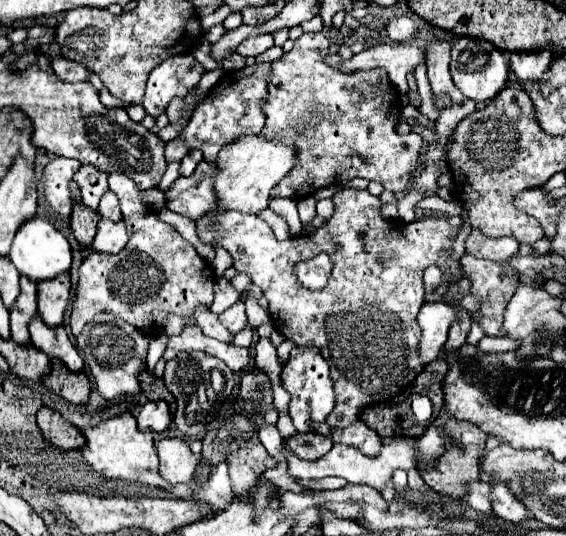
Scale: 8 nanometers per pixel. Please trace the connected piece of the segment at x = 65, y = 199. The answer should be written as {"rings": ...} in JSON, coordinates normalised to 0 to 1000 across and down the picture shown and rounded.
{"rings":[[[94,295],[76,317],[80,373],[111,407],[122,407],[129,396],[129,384],[133,384],[122,343],[129,340],[129,325],[140,313],[143,313],[143,302],[136,302],[136,299]]]}

